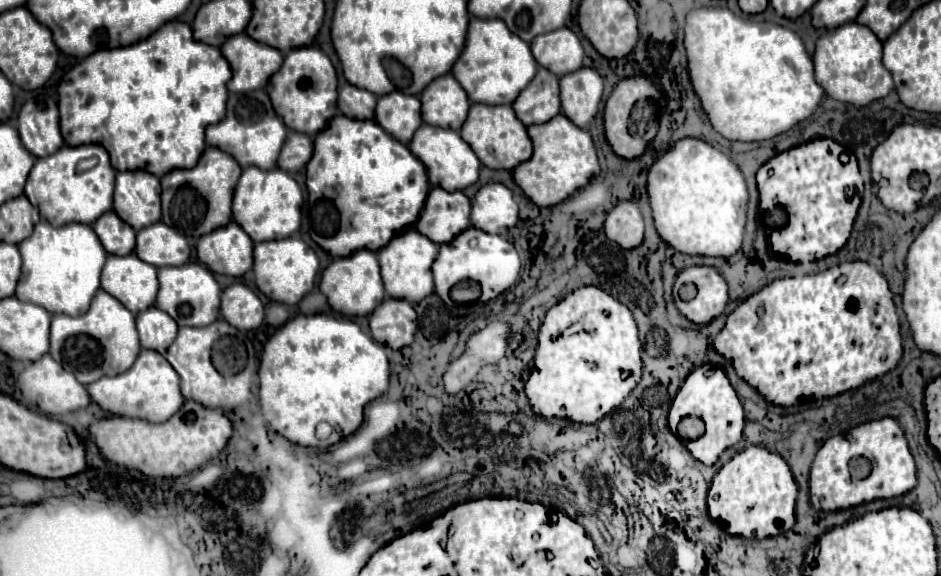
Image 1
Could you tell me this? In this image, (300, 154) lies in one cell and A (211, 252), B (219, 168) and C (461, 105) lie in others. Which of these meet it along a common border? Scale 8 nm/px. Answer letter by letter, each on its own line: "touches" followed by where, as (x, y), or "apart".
A: apart
B: apart
C: apart

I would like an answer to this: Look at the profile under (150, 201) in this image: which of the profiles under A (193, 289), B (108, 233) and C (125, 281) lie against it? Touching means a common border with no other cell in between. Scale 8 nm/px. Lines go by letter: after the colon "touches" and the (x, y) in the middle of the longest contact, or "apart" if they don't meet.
A: apart
B: touches (123, 220)
C: apart

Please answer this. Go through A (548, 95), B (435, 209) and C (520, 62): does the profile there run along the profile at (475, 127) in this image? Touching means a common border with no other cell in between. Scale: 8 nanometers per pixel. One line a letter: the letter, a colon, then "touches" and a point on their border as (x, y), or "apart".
A: touches (518, 117)
B: apart
C: touches (491, 104)

